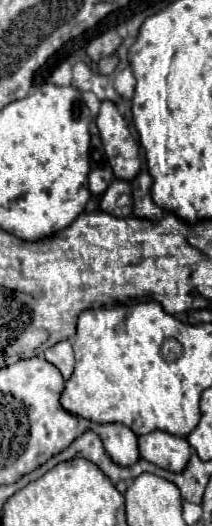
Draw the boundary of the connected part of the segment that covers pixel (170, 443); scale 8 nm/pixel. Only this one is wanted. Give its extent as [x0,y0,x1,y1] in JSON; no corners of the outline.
[138,431,192,473]

